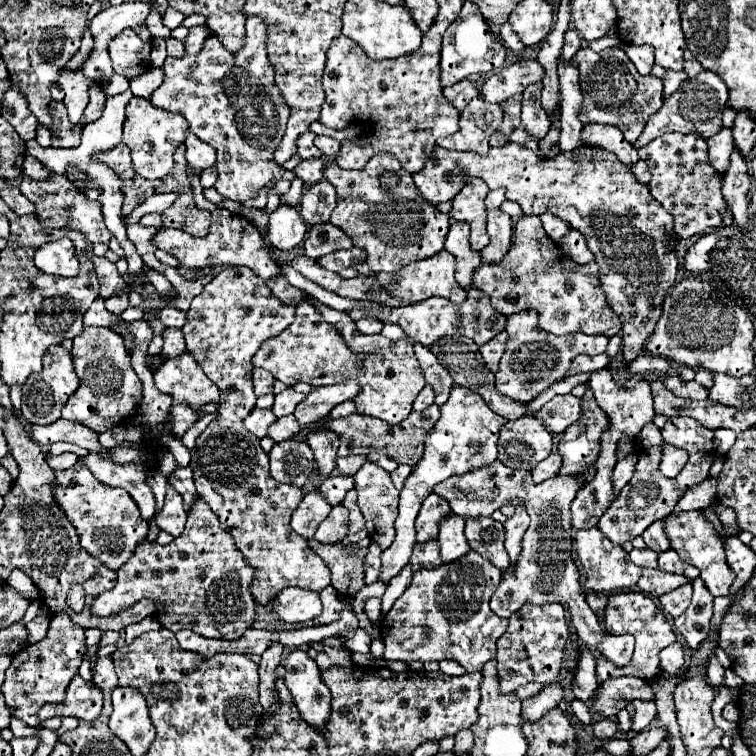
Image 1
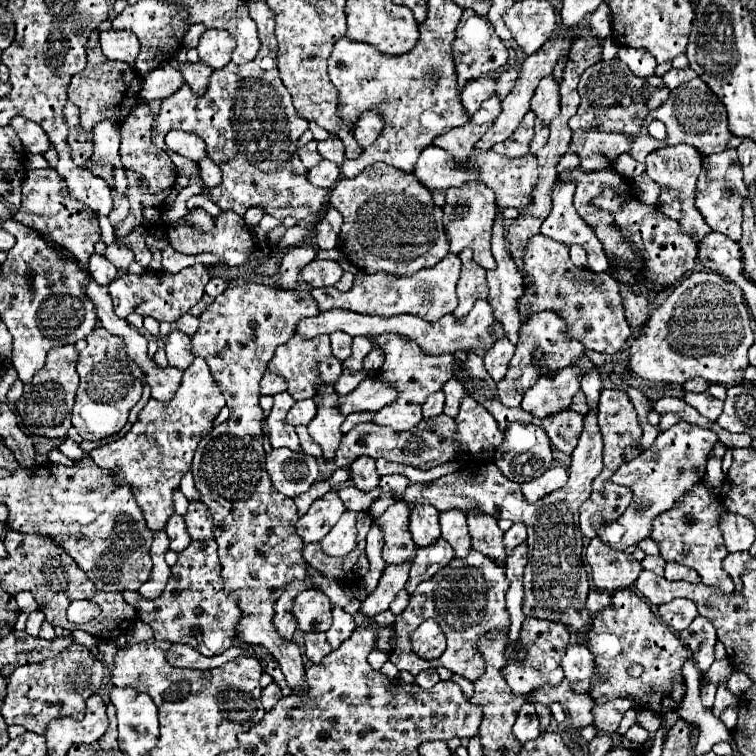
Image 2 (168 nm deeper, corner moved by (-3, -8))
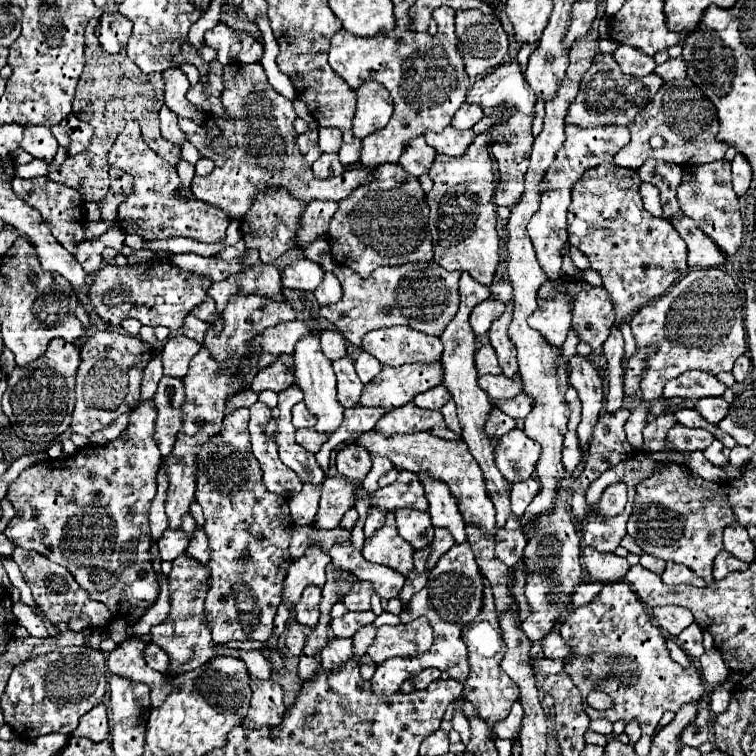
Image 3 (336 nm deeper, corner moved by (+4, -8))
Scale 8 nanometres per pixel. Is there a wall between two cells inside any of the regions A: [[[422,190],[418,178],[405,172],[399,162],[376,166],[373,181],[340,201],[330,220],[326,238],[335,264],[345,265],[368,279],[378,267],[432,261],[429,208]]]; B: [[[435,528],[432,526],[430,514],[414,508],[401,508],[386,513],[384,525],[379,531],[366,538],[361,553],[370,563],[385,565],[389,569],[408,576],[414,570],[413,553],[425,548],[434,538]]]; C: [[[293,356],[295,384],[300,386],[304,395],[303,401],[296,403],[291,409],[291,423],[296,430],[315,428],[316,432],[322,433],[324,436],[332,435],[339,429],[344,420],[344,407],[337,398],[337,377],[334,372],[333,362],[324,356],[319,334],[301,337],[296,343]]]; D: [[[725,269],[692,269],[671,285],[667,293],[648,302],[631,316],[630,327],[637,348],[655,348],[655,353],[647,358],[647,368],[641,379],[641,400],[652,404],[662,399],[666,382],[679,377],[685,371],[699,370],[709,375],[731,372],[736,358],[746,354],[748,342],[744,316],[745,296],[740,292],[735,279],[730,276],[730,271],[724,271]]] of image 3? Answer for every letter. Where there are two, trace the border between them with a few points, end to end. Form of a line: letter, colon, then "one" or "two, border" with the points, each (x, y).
A: one
B: two, border (394, 512), (394, 524), (397, 532), (414, 550)
C: two, border (304, 401), (307, 409), (316, 418), (315, 427)
D: one

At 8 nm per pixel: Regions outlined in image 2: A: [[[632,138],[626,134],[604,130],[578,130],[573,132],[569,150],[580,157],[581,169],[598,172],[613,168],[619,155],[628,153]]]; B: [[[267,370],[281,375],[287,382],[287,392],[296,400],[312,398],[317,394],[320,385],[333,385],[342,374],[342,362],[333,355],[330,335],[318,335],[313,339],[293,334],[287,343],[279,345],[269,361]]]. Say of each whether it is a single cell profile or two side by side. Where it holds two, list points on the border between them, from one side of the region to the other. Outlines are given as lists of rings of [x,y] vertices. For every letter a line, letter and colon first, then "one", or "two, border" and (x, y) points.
A: one
B: one

